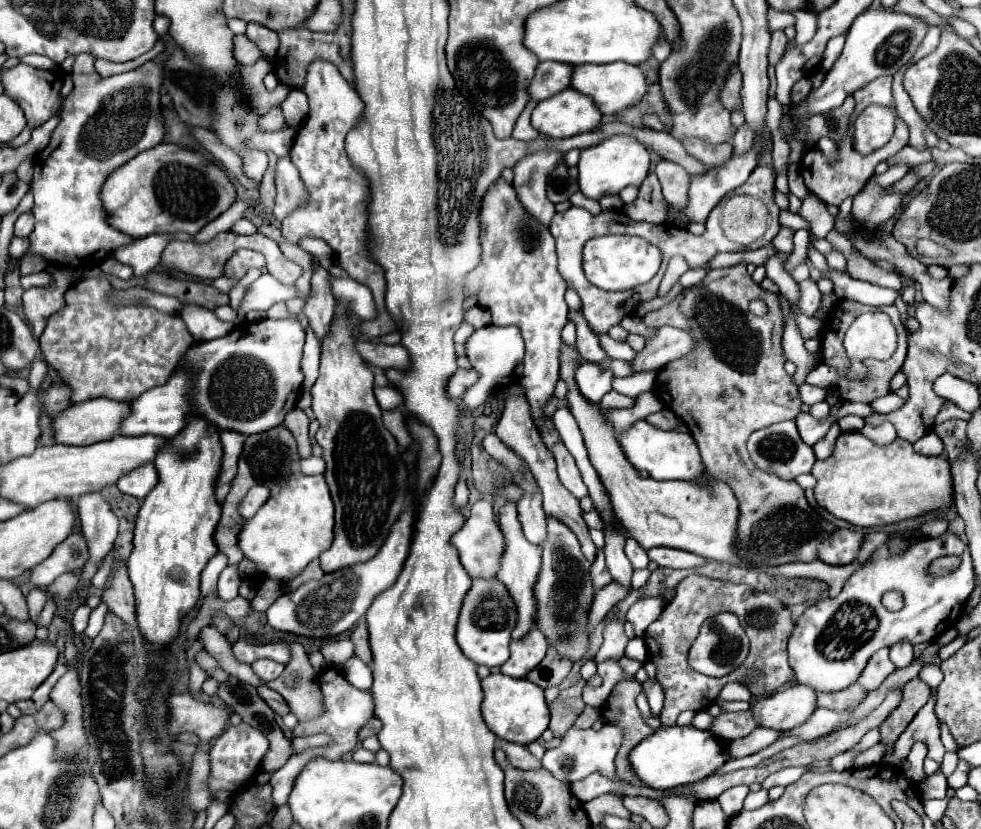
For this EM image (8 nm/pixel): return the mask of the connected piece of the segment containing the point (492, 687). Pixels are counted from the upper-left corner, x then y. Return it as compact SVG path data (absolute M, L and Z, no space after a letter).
M489 675L481 679L483 687L483 703L481 713L487 727L509 743L529 745L541 737L541 733L549 725L549 709L543 697L543 689L535 687L529 679L513 679L507 675Z

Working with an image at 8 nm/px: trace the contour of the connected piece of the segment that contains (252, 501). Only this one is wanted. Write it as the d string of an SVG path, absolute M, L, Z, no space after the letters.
M255 485L255 487L251 487L241 502L241 516L244 519L253 517L267 501L267 497L269 497L269 489L267 489L265 485Z

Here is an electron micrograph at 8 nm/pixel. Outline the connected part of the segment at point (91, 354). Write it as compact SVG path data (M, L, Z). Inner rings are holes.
M105 278L74 281L65 293L67 305L47 321L39 337L45 363L71 387L73 403L95 397L129 403L143 391L163 385L193 345L193 337L179 315L165 315L143 305L109 305L109 284Z

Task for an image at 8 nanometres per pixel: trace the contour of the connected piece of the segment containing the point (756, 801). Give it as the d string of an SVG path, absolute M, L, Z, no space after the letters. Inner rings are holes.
M760 789L757 792L750 792L748 798L745 799L743 804L743 810L754 810L762 807L769 801L768 791Z

